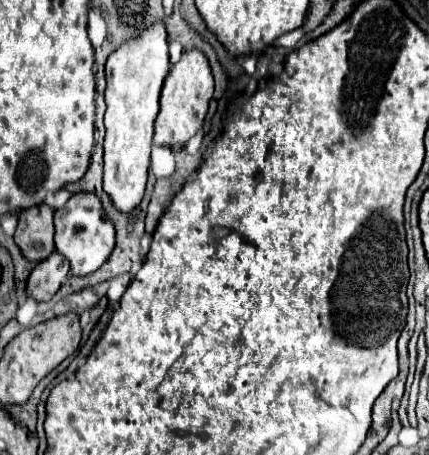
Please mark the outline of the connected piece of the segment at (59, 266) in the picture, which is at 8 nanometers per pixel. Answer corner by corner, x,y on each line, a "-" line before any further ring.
53,252
47,260
35,264
27,278
27,296
37,302
49,302
67,276
69,262

